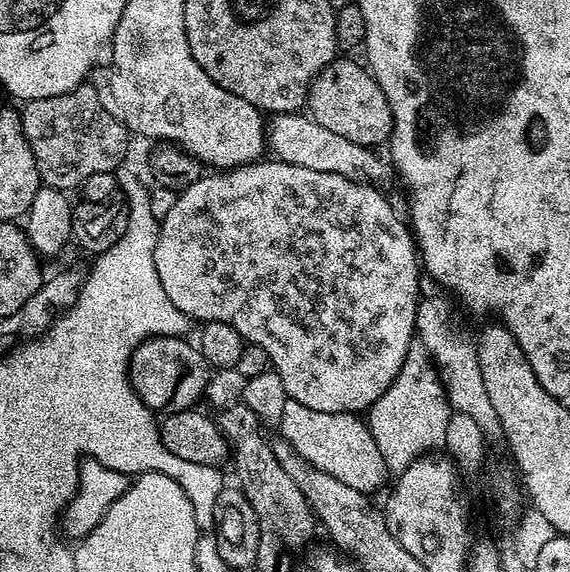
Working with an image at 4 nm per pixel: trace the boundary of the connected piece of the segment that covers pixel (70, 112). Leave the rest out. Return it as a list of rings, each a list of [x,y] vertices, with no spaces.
[[[91,82],[79,84],[65,94],[57,94],[53,98],[37,98],[28,100],[22,105],[21,123],[23,133],[29,142],[29,150],[33,150],[33,158],[37,162],[39,179],[46,187],[64,190],[78,189],[89,178],[89,174],[105,174],[115,172],[119,163],[127,156],[127,139],[129,133],[105,106],[101,106],[99,89]]]

